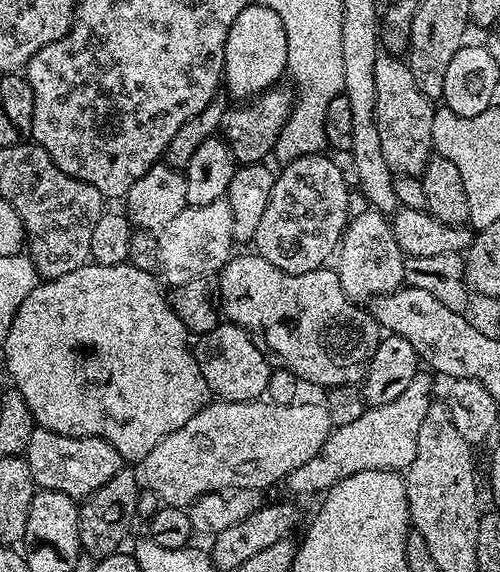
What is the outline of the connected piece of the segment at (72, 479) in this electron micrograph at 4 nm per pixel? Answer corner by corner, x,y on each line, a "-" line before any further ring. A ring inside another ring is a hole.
34,428
31,432
31,440
27,440
23,456
31,468
34,487
63,492
74,500
88,498
123,468
123,459
119,452
115,452
115,448
111,448
111,444
107,444
107,440
72,438
40,428

